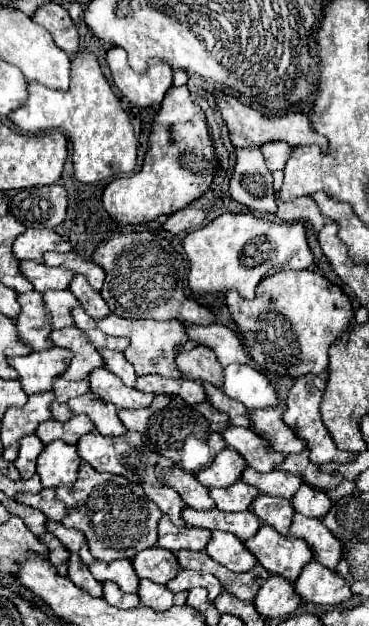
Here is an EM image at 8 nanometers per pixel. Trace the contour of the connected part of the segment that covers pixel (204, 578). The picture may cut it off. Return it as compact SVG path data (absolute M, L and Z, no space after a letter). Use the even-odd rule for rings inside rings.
M184 569L170 583L166 583L166 587L172 593L190 591L194 587L204 587L204 589L208 589L208 599L210 601L214 601L222 593L222 585L220 585L220 581L214 575L198 573L198 571L184 571Z

